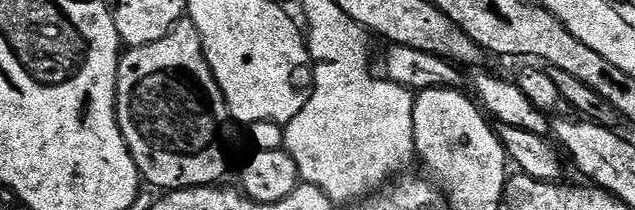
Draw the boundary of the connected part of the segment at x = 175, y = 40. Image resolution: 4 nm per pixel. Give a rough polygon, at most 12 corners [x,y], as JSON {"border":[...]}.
{"border":[[188,16],[121,55],[120,132],[159,191],[223,181],[230,109]]}

